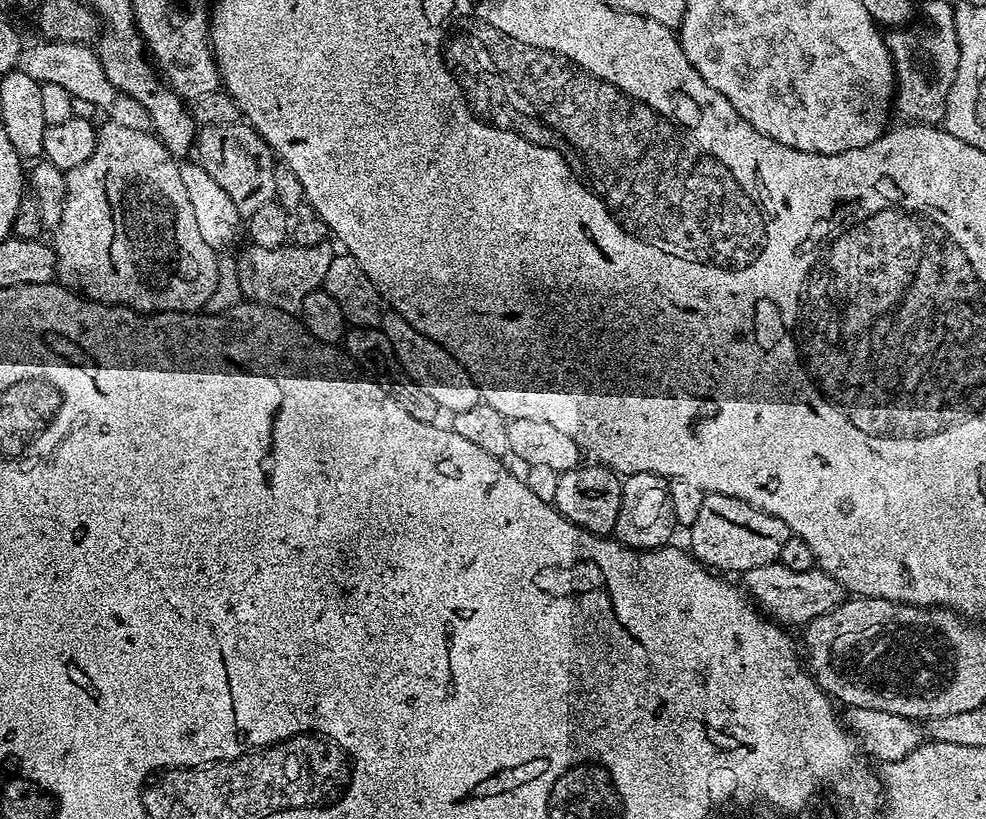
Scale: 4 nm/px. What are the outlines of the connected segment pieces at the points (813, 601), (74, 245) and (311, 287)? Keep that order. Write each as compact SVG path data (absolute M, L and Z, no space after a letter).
M779 562L758 566L758 570L750 570L743 573L743 587L748 587L747 595L754 601L755 607L767 619L780 626L789 626L788 624L797 624L803 626L810 623L814 618L829 612L831 608L836 607L837 597L832 597L832 588L834 582L829 579L824 572L819 570L809 570L798 572L796 570L786 570Z
M108 128L105 132L101 131L96 138L94 154L90 154L90 158L86 158L86 162L82 162L82 166L71 168L66 173L62 218L60 219L60 224L54 229L54 236L56 236L54 253L58 280L65 289L71 290L77 297L85 296L86 299L93 300L96 304L117 304L118 307L129 308L132 312L196 314L207 305L208 299L212 297L212 291L216 289L218 279L218 273L216 273L217 257L212 250L202 243L194 244L194 247L190 249L186 246L179 231L183 222L186 222L186 208L182 203L180 184L176 181L176 168L171 164L173 161L166 155L163 144L156 139L155 135L147 135L142 136L130 128Z
M325 242L309 248L293 248L285 246L274 250L262 250L251 246L236 260L236 276L234 284L252 304L261 304L264 308L273 308L276 312L292 312L303 305L311 292L317 291L326 278L326 270L330 270L330 262L334 255L331 243Z

